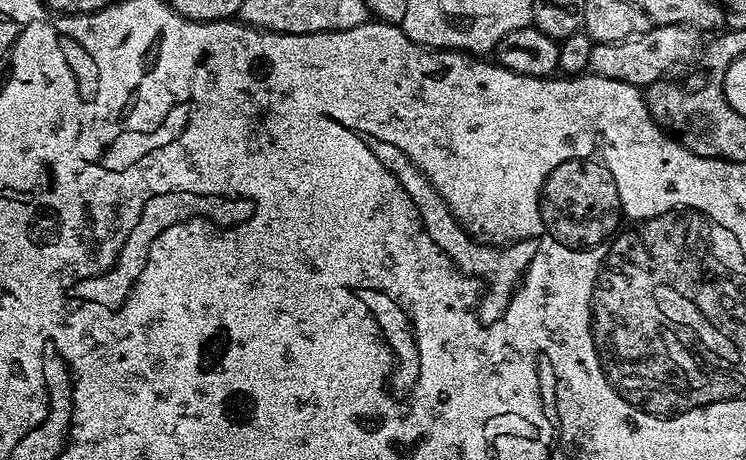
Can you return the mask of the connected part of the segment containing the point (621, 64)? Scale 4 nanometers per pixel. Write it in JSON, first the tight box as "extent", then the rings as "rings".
{"extent":[587,24,701,90],"rings":[[[660,24],[652,27],[649,32],[641,36],[631,36],[617,44],[593,43],[590,50],[587,71],[593,76],[612,78],[618,82],[633,84],[635,88],[644,90],[656,80],[663,80],[675,68],[688,64],[692,59],[697,59],[701,51],[701,33],[686,24]]]}

